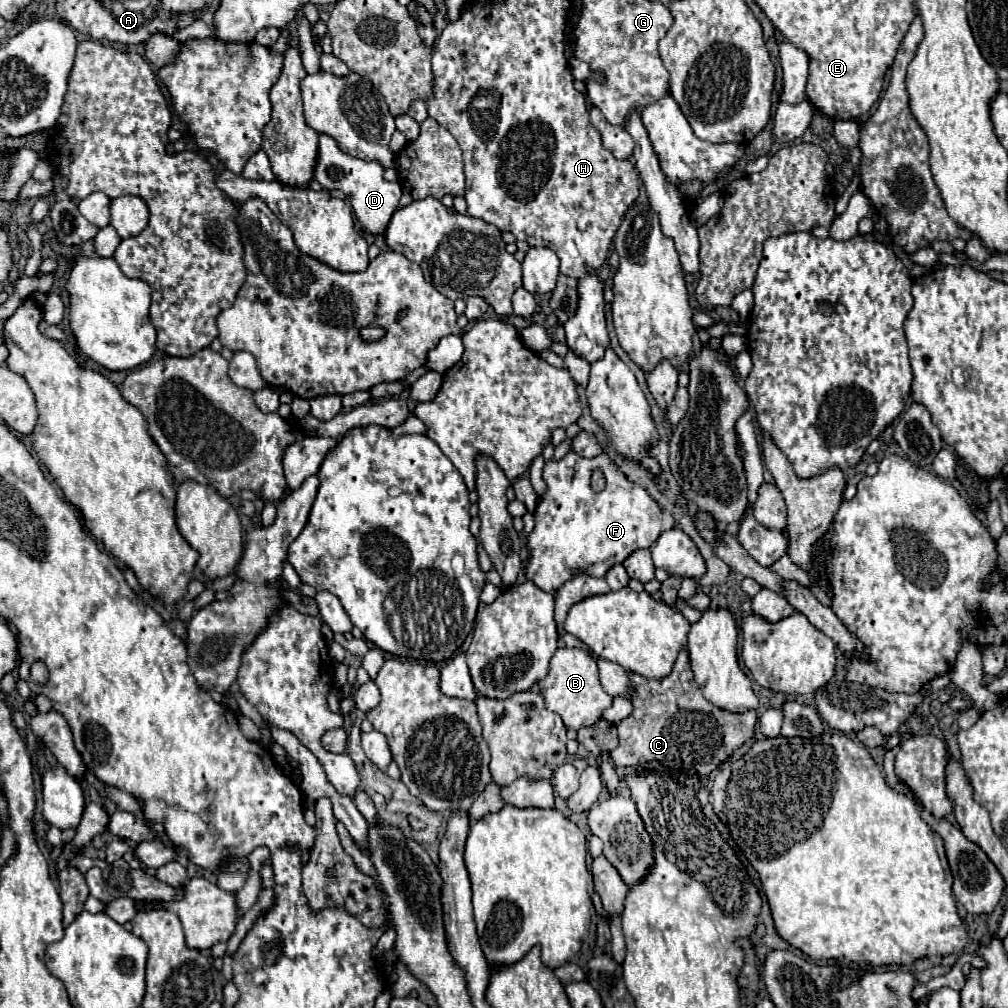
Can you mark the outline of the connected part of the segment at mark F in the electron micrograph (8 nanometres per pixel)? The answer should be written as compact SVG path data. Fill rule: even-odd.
M573 450L561 460L551 458L543 468L543 480L547 488L535 508L535 528L527 536L531 558L525 568L527 578L541 590L557 592L571 578L571 572L587 572L603 578L613 564L657 542L661 534L661 506L641 484L629 480L605 452L591 460L581 458ZM595 468L605 474L607 484L603 492L595 492L589 486Z

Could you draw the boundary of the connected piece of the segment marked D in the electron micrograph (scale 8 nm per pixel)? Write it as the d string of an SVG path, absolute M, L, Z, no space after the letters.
M327 134L319 136L319 152L317 152L315 168L313 168L313 178L325 190L341 190L341 192L345 192L357 220L371 234L383 234L385 232L393 212L397 210L399 198L403 194L401 184L399 182L387 182L383 178L383 172L385 172L385 168L379 162L361 160L357 156L351 156L345 150L341 150L337 140L333 140L331 136L327 136Z

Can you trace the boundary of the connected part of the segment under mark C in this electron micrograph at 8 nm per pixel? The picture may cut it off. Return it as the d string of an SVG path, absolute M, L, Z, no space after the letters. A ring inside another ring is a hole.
M685 650L679 652L671 674L667 676L667 688L661 688L663 678L645 678L641 674L629 674L633 714L619 722L619 746L611 752L617 766L629 768L673 768L679 772L691 772L709 776L717 770L737 746L753 738L755 710L729 712L709 700L693 680L689 668L689 656ZM677 720L677 728L671 728Z

